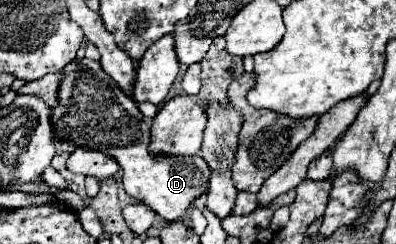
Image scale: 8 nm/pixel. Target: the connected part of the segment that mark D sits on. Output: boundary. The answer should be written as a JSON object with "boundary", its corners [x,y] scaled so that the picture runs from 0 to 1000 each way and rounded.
{"boundary":[[[189,238],[159,287],[159,328],[144,369],[144,434],[129,443],[129,525],[149,582],[174,582],[199,607],[250,615],[295,656],[311,697],[311,762],[326,803],[366,828],[412,902],[442,910],[497,803],[523,787],[533,697],[508,639],[427,639],[381,631],[376,508],[346,451],[331,393],[311,385],[295,336],[255,279],[250,254]]]}

